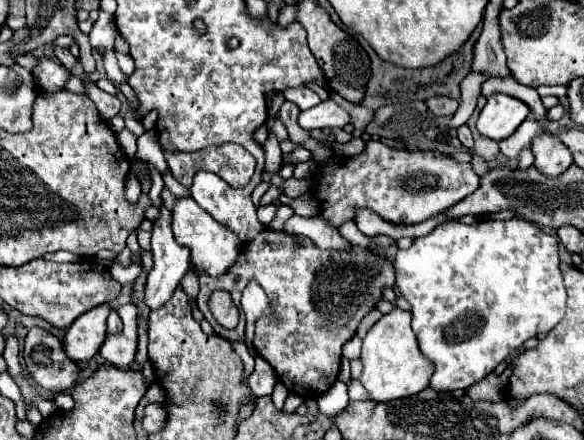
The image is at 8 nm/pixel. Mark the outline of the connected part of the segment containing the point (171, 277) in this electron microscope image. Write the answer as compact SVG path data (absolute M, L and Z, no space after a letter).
M164 206L160 208L160 216L152 228L152 256L154 256L154 268L148 272L144 288L144 302L150 312L166 304L166 300L172 296L184 274L190 270L190 250L176 244L171 230L171 212Z

